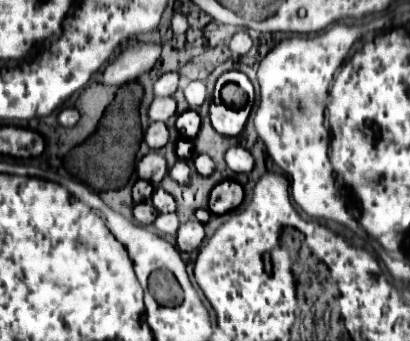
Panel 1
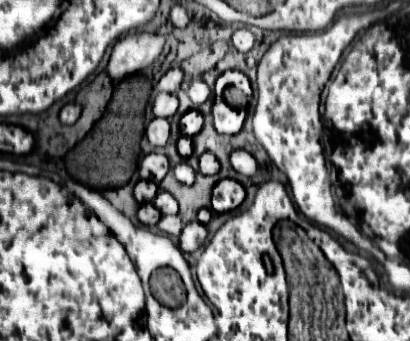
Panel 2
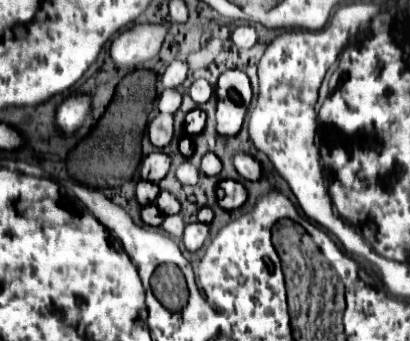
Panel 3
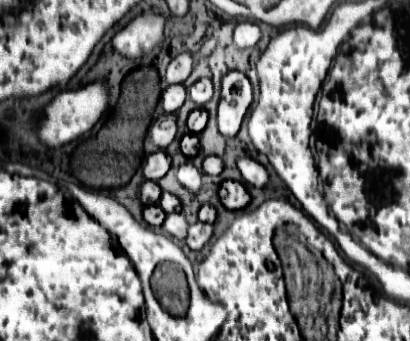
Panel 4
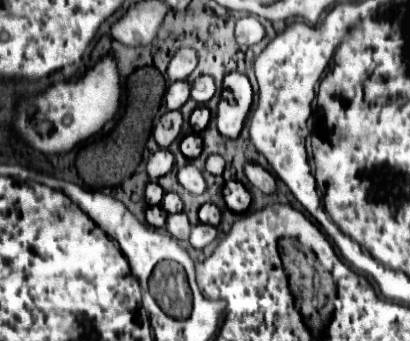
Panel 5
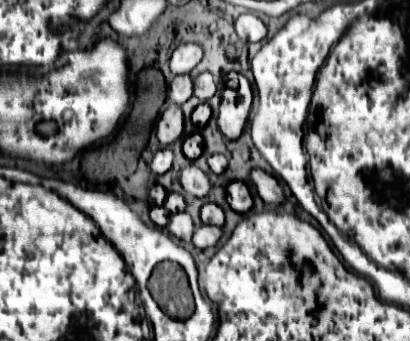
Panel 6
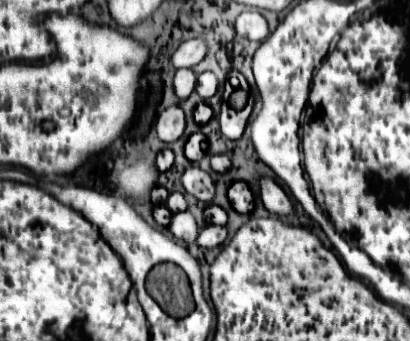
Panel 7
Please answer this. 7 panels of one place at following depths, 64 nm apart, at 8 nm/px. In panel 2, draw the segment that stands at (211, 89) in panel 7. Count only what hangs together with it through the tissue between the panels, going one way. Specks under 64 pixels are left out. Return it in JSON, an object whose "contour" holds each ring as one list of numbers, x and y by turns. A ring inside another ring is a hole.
{"contour":[[194,80,194,82,190,84,190,88,188,88,188,96,190,96,190,100,194,102,194,106,200,106,202,102,208,100,210,88,208,88,206,82,202,82,202,80]]}

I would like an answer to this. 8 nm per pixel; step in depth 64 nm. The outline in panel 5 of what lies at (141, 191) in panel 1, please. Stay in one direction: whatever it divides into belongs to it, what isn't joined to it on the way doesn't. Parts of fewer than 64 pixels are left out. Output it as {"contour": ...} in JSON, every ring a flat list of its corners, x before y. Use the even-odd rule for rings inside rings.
{"contour":[[150,182,146,186,146,202,150,206,154,206,154,204,158,206,162,202,162,196,164,196,164,190,162,190,162,186,158,182]]}

